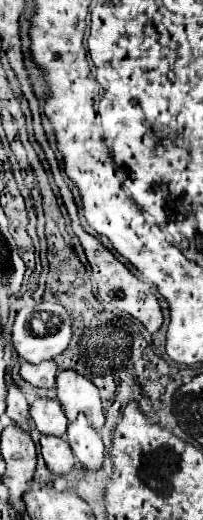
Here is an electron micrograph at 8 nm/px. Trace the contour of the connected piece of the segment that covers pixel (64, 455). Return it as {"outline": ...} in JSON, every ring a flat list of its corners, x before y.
{"outline":[[41,436,39,444,45,464,53,474,67,474,73,468,75,456,71,452,71,446,63,446,63,438]]}

